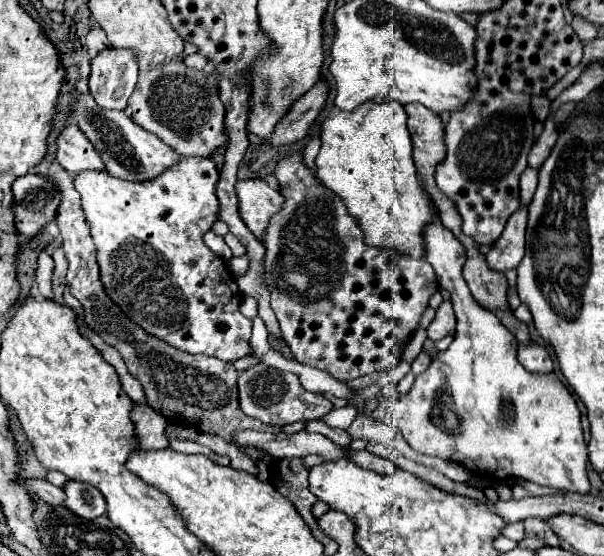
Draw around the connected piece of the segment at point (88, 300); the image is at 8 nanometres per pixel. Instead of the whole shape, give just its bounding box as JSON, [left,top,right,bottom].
[47,163,281,441]

